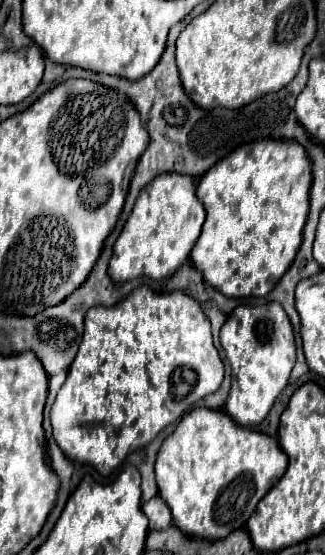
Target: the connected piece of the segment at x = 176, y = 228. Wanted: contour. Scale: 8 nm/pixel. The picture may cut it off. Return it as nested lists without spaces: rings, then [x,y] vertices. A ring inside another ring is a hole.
[[[163,173],[161,177],[157,177],[157,181],[153,181],[153,185],[145,187],[141,191],[141,195],[135,201],[135,207],[119,235],[119,239],[115,241],[113,247],[113,257],[109,261],[109,277],[113,281],[131,281],[137,279],[141,275],[151,277],[151,279],[167,279],[171,277],[187,259],[189,253],[201,233],[201,225],[205,221],[205,209],[201,205],[201,201],[195,197],[195,179],[193,177],[181,177],[179,173]]]

